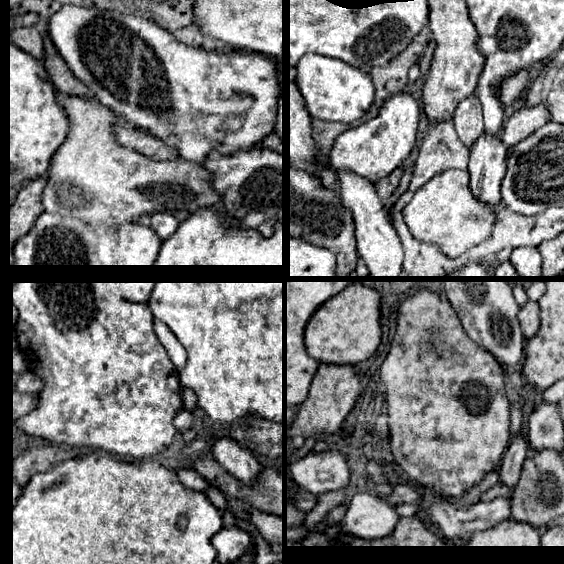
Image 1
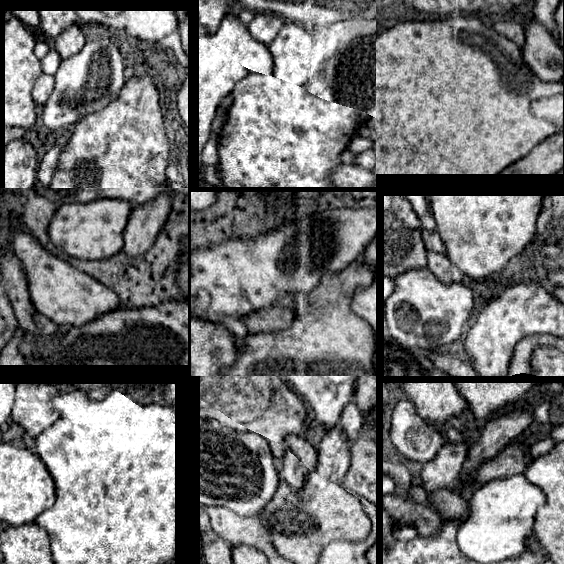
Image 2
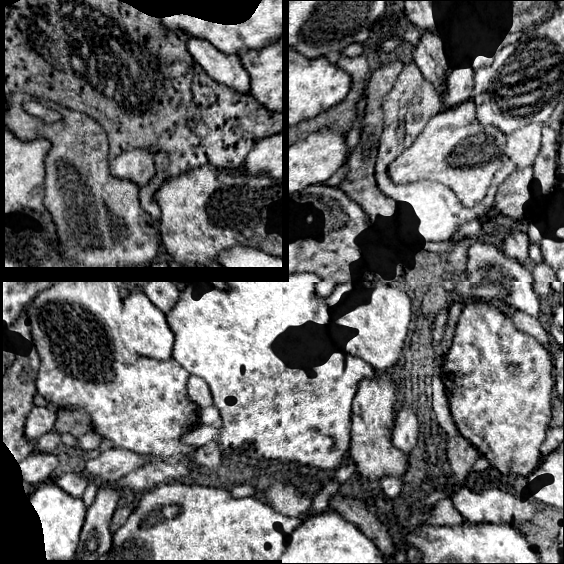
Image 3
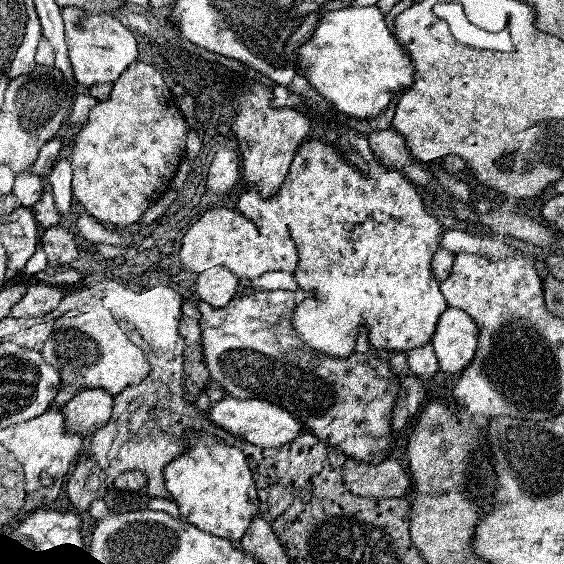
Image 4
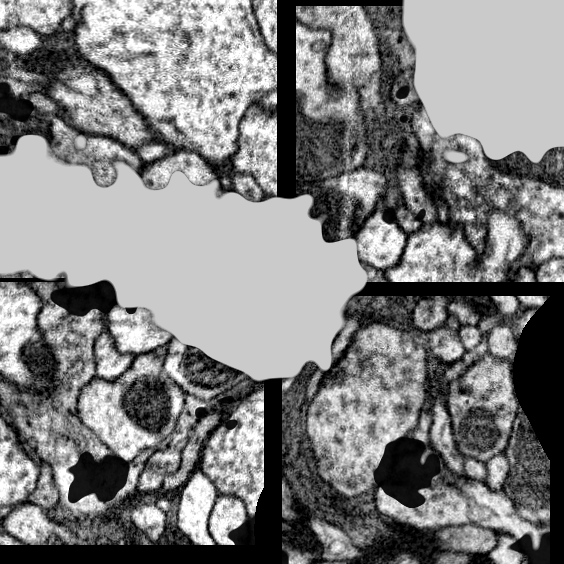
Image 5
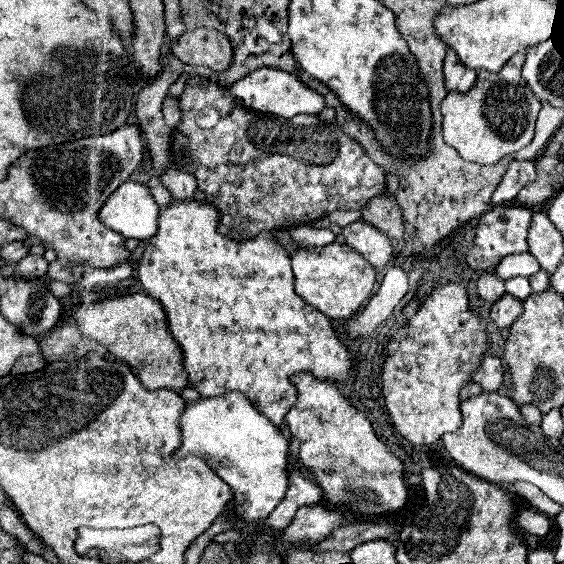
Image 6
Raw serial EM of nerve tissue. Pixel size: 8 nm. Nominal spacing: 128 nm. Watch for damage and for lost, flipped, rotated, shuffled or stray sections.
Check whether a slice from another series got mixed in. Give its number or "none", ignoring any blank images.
none

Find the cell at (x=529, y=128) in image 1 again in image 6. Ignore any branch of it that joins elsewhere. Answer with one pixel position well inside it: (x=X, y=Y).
(x=461, y=79)

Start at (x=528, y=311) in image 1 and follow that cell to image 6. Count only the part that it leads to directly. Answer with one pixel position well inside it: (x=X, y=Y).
(x=504, y=312)

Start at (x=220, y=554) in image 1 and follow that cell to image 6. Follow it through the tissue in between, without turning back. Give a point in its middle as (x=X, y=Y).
(x=246, y=450)

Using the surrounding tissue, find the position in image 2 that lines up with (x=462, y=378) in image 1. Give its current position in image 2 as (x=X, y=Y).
(x=103, y=142)

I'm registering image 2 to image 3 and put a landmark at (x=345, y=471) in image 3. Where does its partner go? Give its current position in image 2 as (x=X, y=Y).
(x=468, y=436)

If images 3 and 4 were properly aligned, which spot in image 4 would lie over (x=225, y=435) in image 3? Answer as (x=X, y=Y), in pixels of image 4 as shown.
(x=433, y=218)

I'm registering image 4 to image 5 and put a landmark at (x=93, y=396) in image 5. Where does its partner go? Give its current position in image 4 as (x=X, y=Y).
(x=119, y=371)

